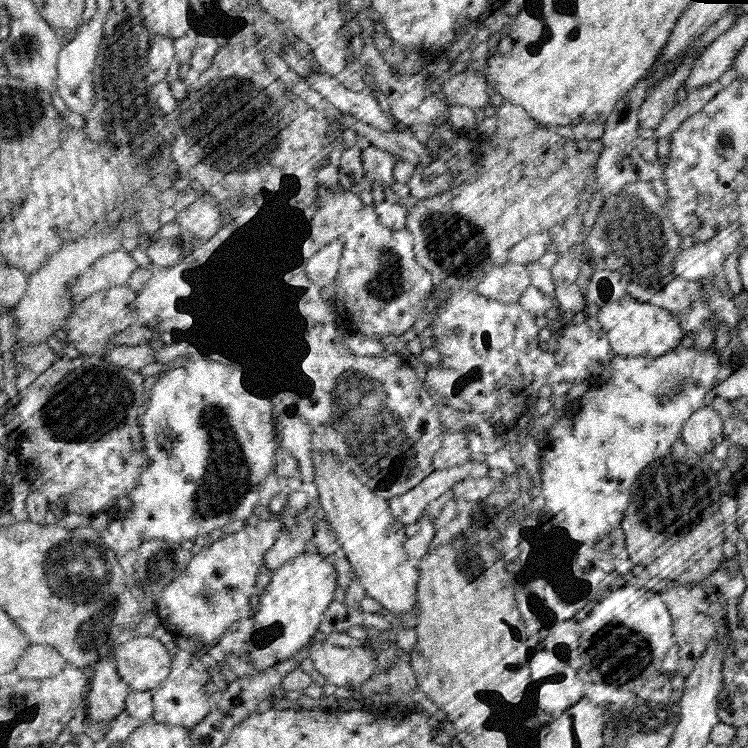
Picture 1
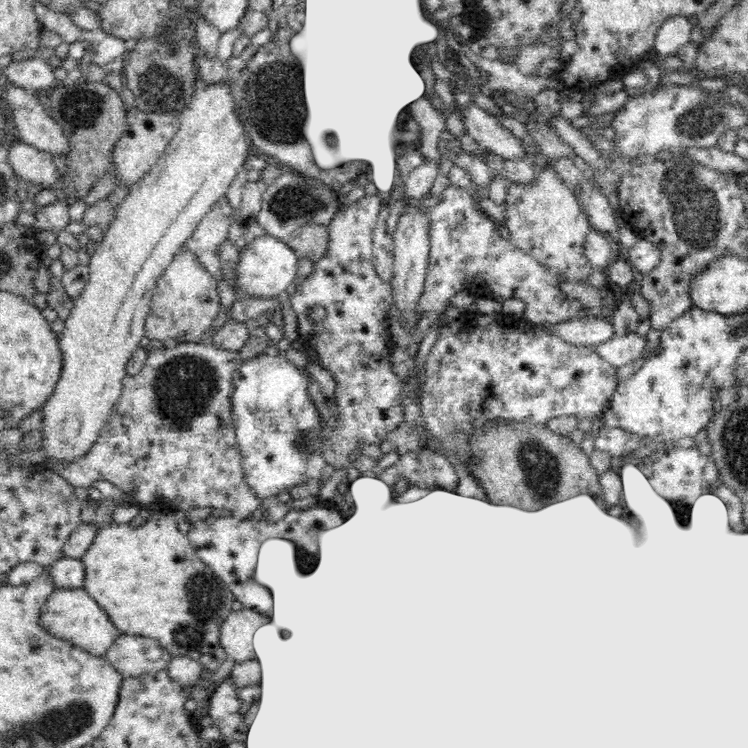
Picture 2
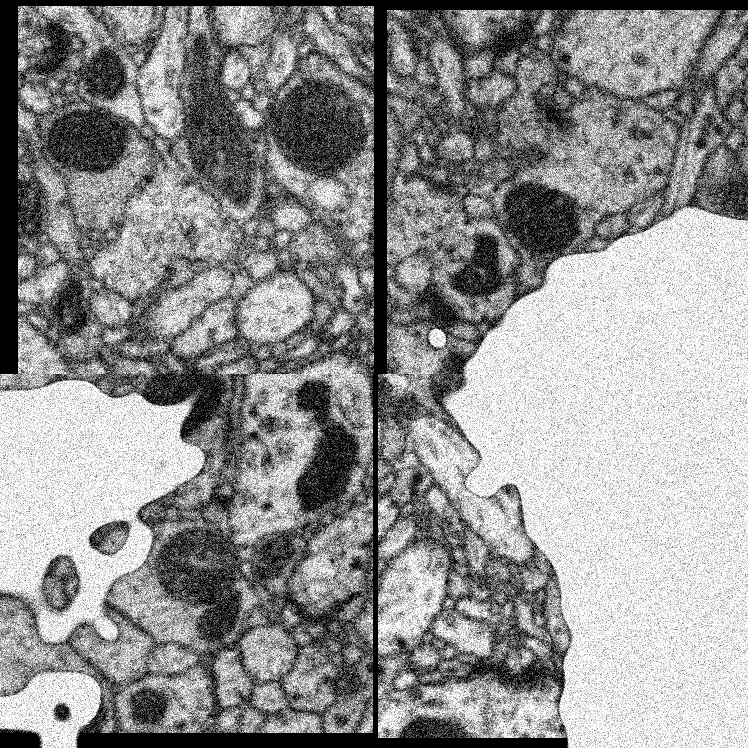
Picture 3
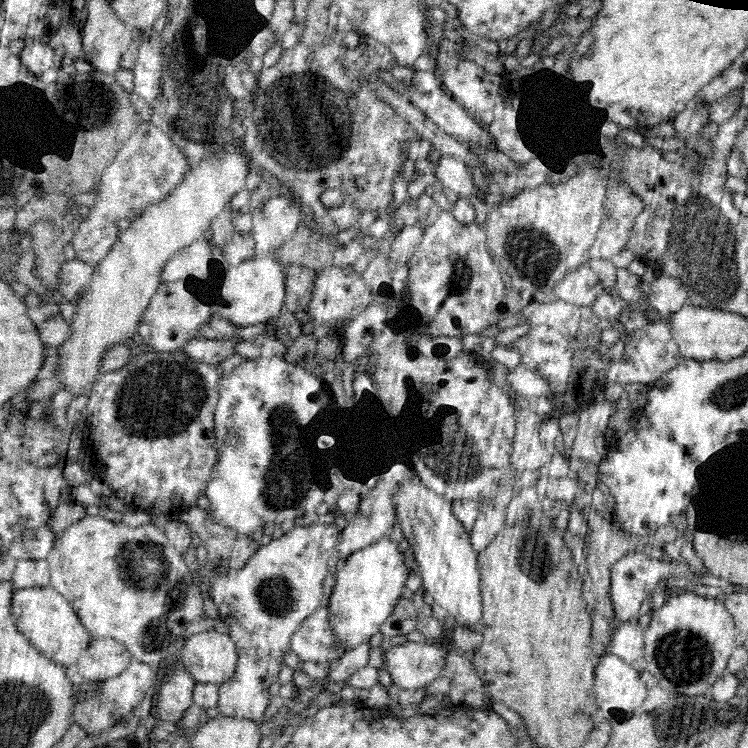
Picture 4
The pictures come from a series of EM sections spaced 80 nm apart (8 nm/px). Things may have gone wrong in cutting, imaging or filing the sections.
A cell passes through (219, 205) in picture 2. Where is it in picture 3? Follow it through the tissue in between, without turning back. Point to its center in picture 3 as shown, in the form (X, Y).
(174, 314)

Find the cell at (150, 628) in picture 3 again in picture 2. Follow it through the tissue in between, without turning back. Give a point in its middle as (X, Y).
(148, 577)

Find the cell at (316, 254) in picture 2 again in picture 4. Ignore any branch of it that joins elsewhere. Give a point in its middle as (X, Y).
(306, 249)

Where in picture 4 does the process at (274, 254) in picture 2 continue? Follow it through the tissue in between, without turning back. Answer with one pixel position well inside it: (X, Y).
(246, 294)

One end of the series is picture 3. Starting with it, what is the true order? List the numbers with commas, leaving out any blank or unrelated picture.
3, 1, 4, 2

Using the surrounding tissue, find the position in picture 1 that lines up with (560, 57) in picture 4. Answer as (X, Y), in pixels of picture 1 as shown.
(490, 57)

